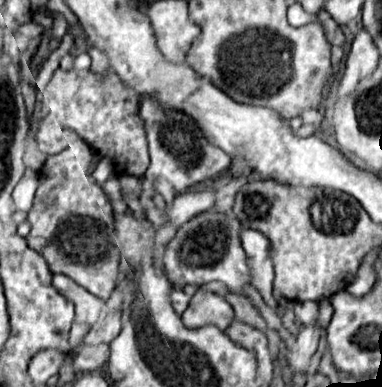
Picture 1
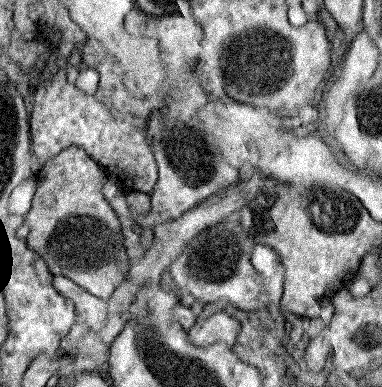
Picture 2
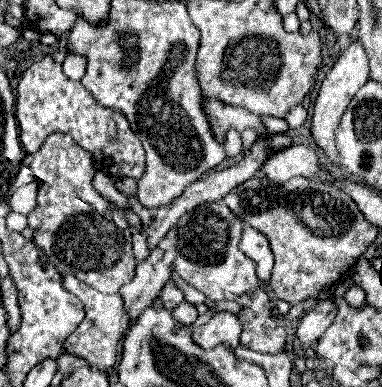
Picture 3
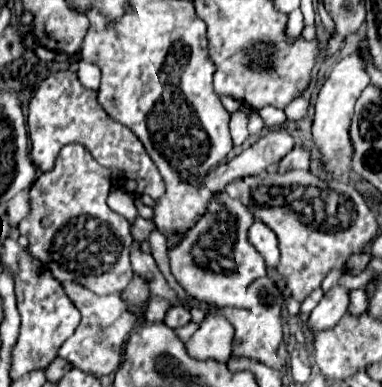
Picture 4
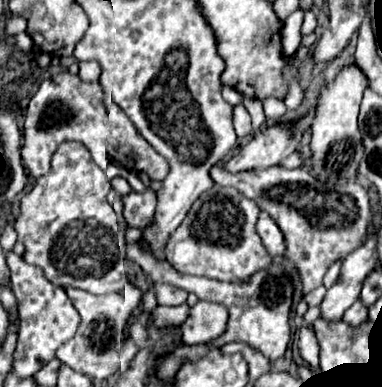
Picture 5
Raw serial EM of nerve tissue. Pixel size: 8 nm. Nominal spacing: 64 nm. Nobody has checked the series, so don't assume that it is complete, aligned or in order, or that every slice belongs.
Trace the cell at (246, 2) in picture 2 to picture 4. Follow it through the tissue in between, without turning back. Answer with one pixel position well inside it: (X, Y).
(254, 62)

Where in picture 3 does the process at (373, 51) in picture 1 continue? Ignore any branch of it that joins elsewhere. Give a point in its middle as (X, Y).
(350, 74)

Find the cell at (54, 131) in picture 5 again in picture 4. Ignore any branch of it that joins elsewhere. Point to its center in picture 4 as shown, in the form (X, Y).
(62, 113)

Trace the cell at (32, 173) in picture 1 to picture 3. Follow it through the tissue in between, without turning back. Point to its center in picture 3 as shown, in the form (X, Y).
(24, 202)

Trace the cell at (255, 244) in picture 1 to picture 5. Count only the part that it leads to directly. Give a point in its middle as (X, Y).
(269, 233)

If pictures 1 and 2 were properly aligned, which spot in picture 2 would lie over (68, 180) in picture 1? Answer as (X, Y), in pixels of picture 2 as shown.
(68, 182)

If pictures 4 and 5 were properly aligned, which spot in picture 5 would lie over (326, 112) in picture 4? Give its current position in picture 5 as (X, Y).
(328, 109)

